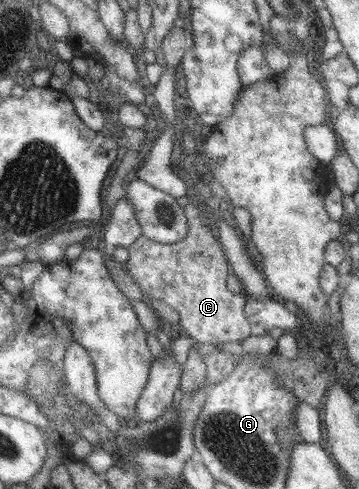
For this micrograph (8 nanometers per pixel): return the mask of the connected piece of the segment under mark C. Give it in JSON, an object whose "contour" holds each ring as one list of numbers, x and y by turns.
{"contour":[[196,202,188,203,186,216,192,221,192,231,185,239,177,243,157,243,142,235,141,238,128,249,129,259,126,268,129,274,138,282,138,285,146,293,147,299,158,299,164,301,179,312,183,333,192,336,198,343,212,343,220,347,229,341,238,341,252,334,249,319,245,314,245,294,235,294,228,288,228,277,230,277,230,262,225,249,210,226,202,222,202,214]]}

